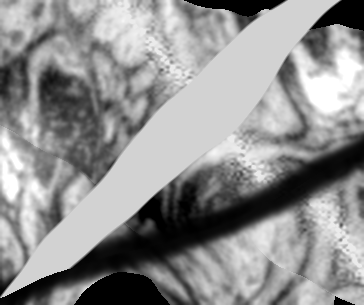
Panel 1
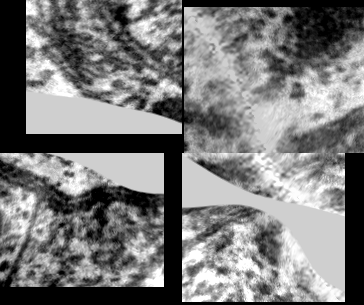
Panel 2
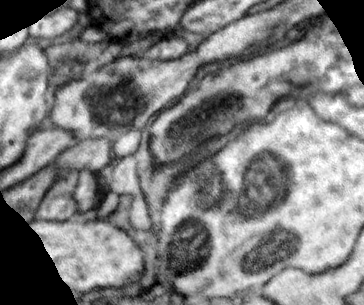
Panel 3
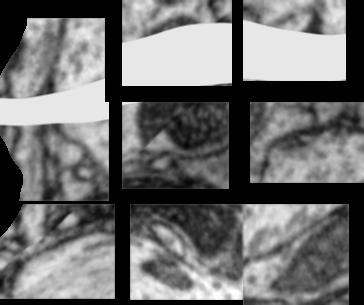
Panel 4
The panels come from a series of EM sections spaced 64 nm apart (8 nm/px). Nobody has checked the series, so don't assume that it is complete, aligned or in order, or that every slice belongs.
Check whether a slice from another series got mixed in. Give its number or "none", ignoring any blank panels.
2

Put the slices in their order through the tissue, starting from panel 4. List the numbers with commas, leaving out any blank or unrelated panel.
4, 1, 3

